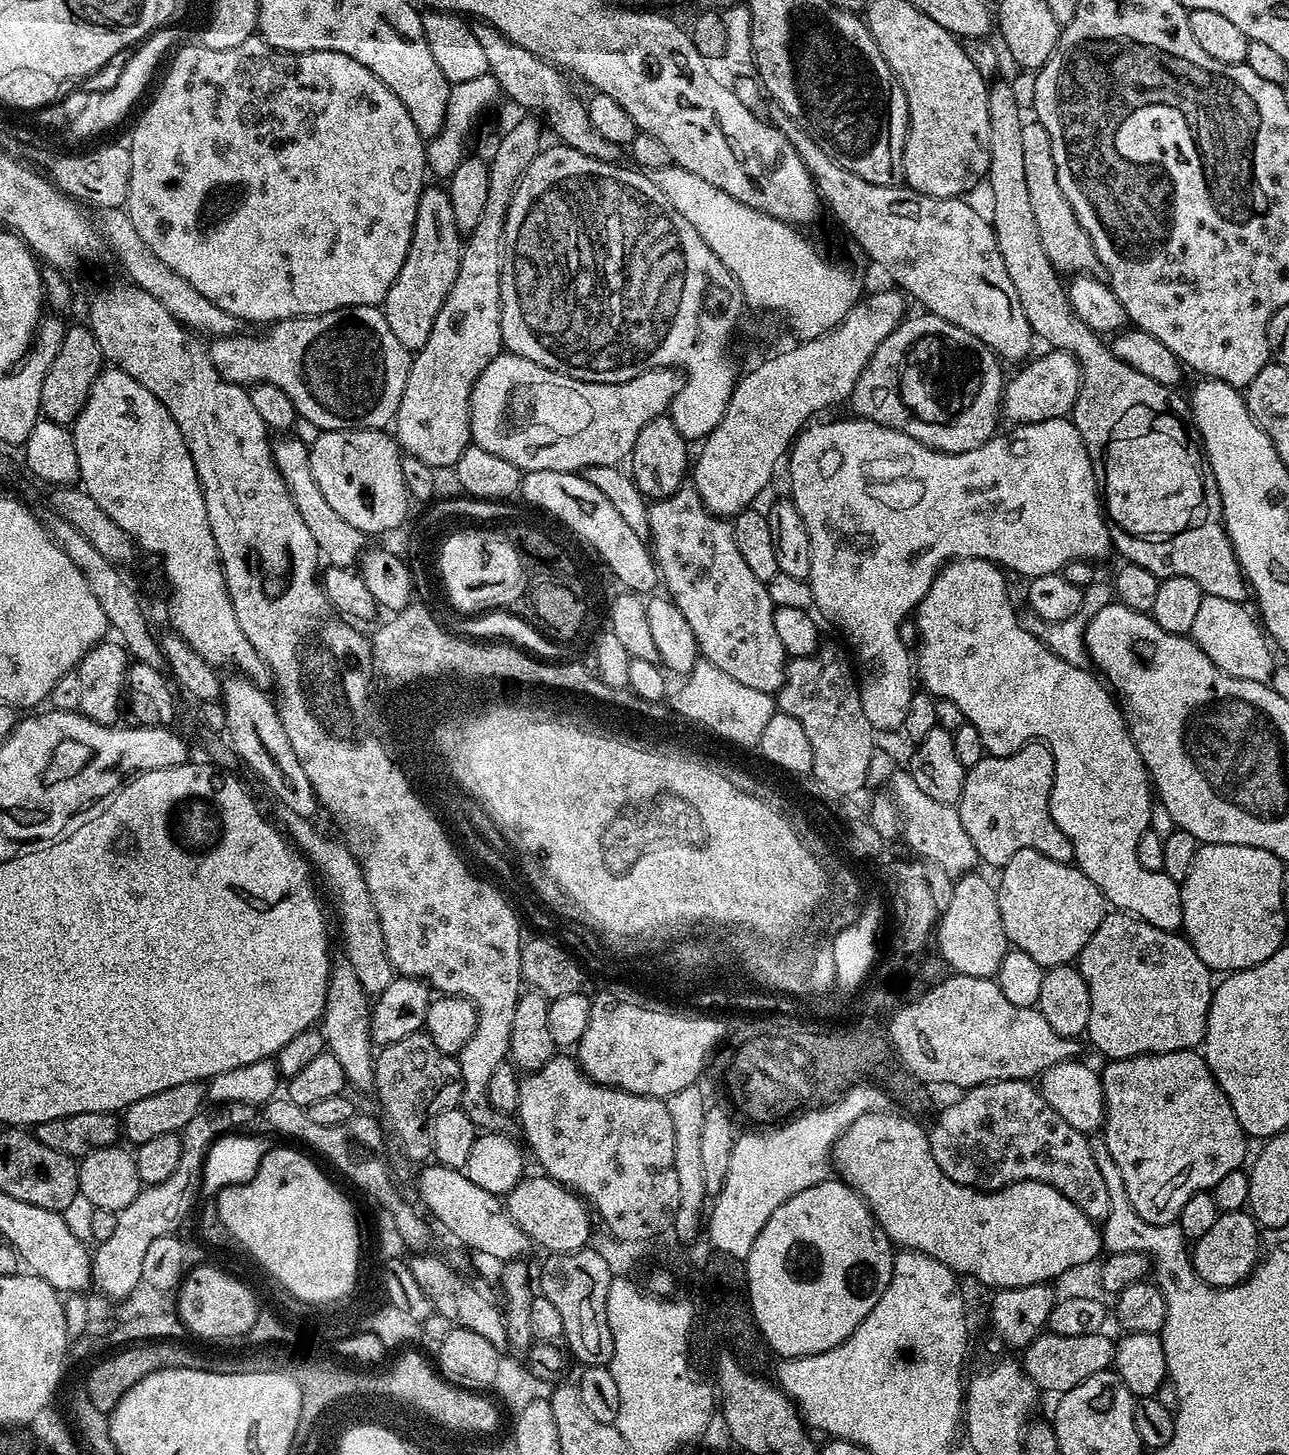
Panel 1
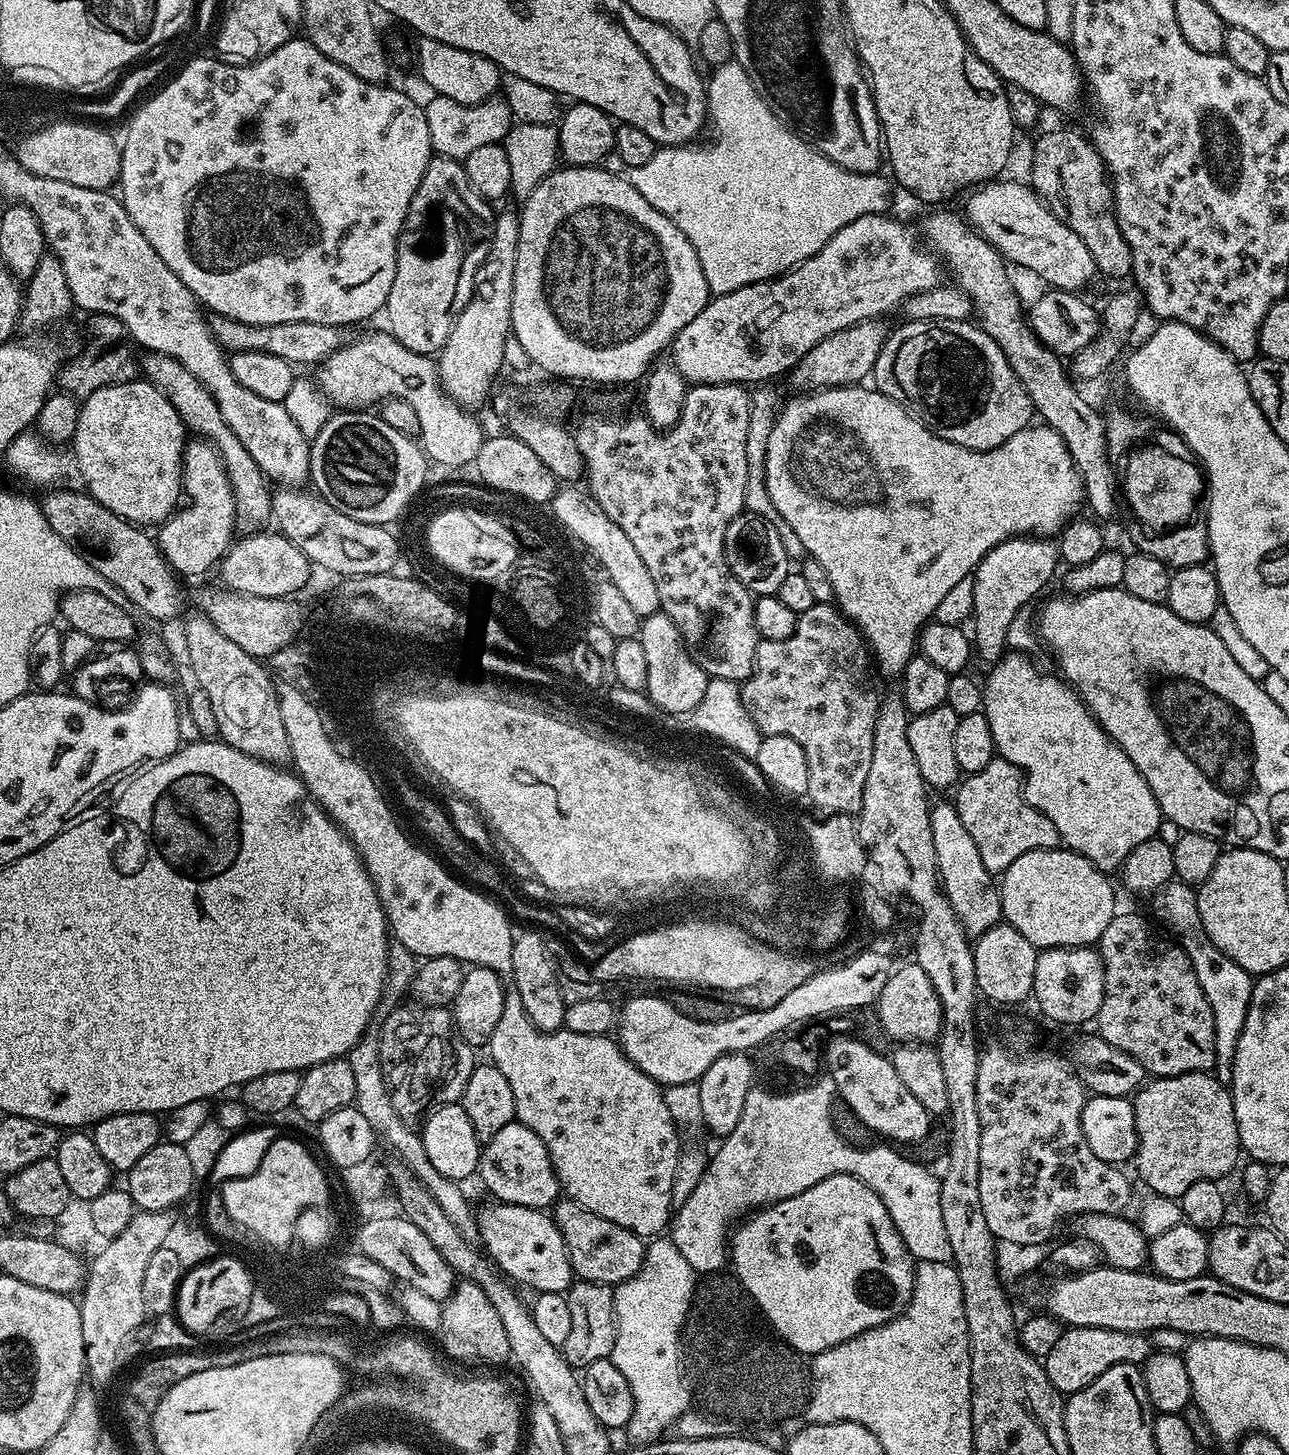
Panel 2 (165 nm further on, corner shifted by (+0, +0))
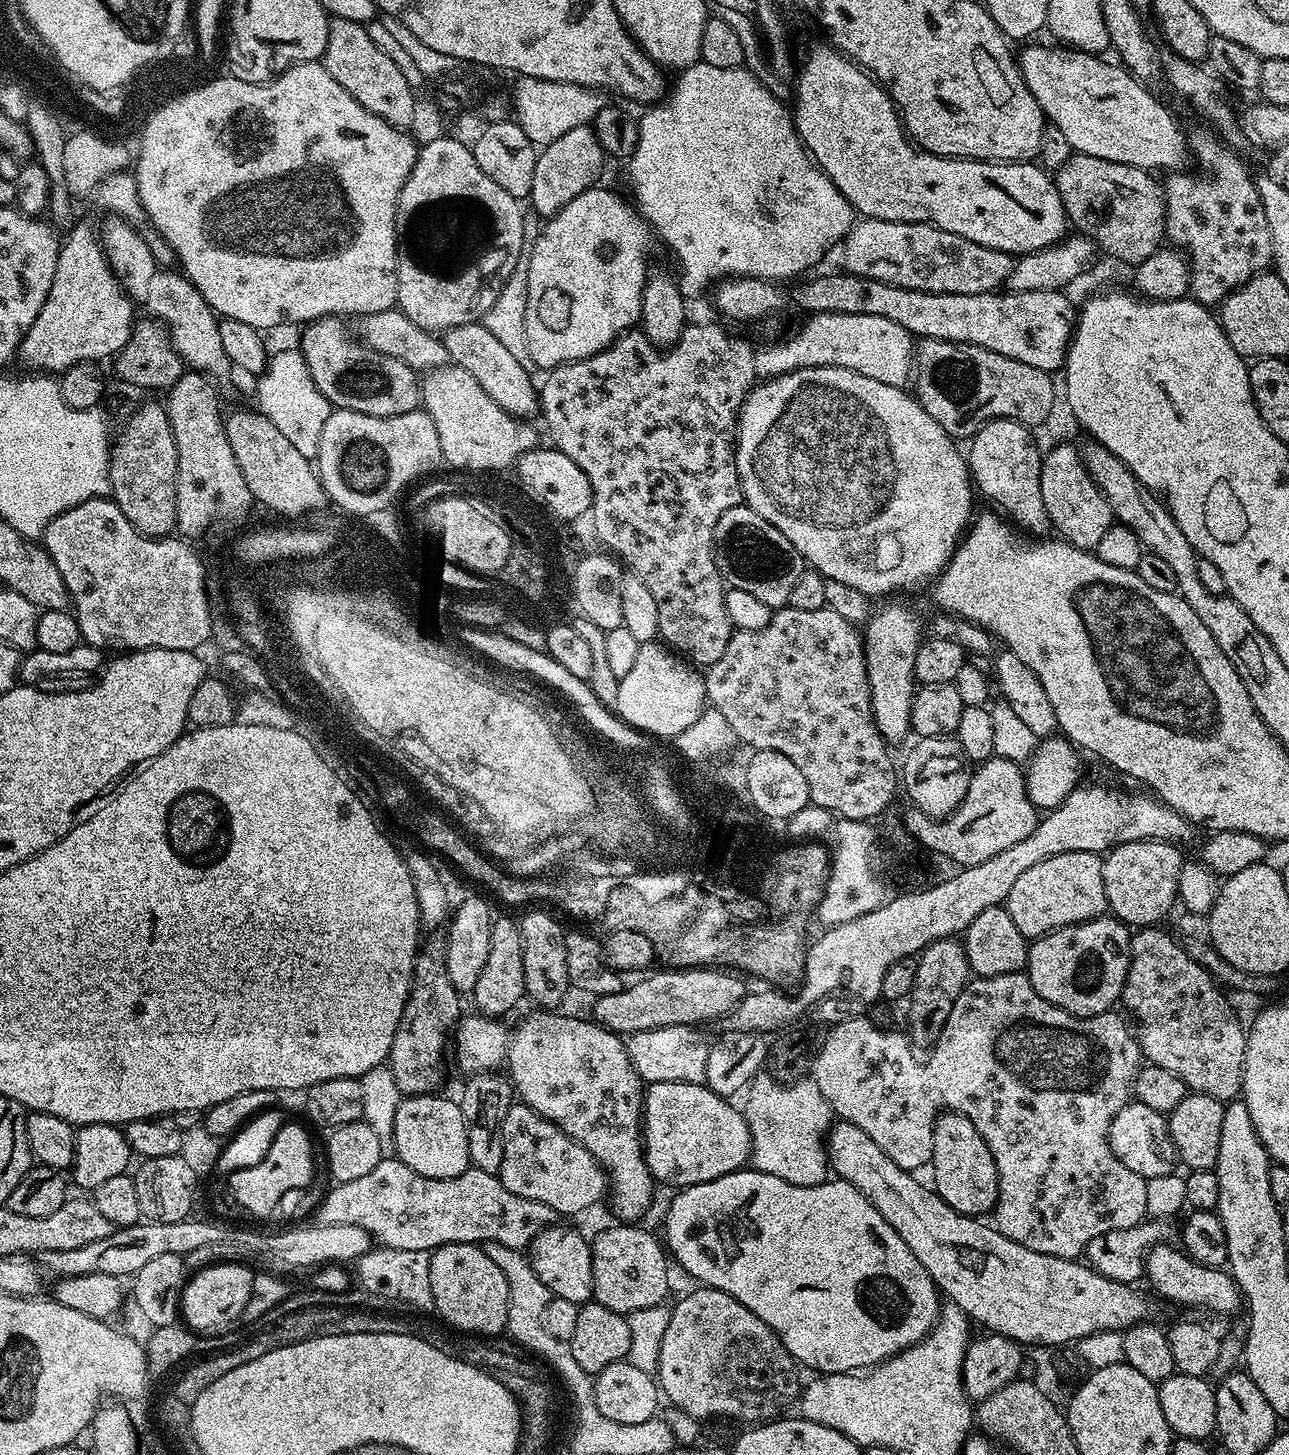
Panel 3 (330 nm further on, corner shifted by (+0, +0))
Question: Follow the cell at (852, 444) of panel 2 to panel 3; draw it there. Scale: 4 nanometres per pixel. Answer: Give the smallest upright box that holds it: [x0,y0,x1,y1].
[734,368,974,596]

